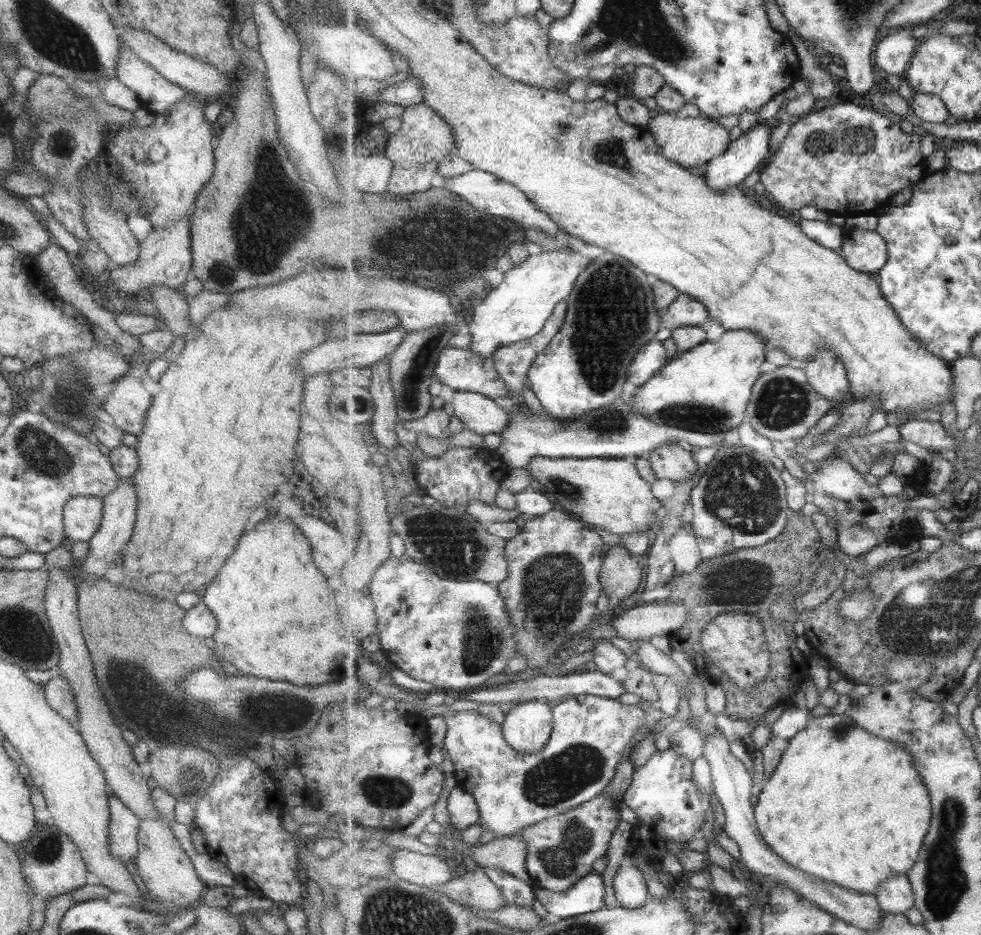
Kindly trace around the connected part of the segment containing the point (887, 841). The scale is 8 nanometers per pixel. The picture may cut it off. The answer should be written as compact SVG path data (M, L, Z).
M829 714L822 717L812 717L807 728L789 741L788 748L783 754L777 770L773 772L771 780L764 781L761 786L761 792L755 800L755 815L763 839L775 853L787 860L788 864L831 884L837 884L861 894L877 896L877 892L881 888L880 885L885 880L891 876L908 875L916 867L920 858L919 850L923 846L923 840L925 840L929 828L931 828L931 816L933 816L931 804L929 787L925 786L919 769L913 763L913 755L905 749L905 745L883 739L865 730L853 720L851 715Z

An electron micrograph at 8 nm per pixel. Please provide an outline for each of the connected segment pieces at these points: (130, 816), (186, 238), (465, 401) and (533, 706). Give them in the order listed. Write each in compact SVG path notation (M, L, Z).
M114 794L108 795L110 848L117 861L133 860L137 856L136 835L140 819L128 810Z
M185 214L181 219L169 223L169 227L155 227L139 243L139 254L133 262L119 265L111 272L106 272L104 277L112 280L112 283L117 287L119 295L134 296L140 288L147 286L147 284L152 284L152 286L165 285L178 291L181 289L186 283L186 279L191 275L192 256L190 251L189 219L191 219L189 214Z
M454 391L448 405L450 411L462 421L467 430L485 434L503 434L511 423L510 412L505 412L491 397L475 392Z
M545 699L519 703L509 710L502 727L509 745L524 755L533 755L545 750L551 739L554 709Z

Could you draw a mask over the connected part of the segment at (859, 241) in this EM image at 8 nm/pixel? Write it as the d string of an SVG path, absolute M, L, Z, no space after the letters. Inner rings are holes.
M845 230L843 247L839 252L853 268L867 274L878 273L888 261L888 244L878 231Z

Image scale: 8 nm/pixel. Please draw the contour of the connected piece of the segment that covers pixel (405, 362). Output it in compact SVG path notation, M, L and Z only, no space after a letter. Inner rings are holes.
M438 325L430 330L406 334L402 346L389 357L389 372L397 402L397 412L401 421L423 418L432 410L433 396L429 390L437 380L436 369L441 354L449 347L449 340L456 333L452 326Z

